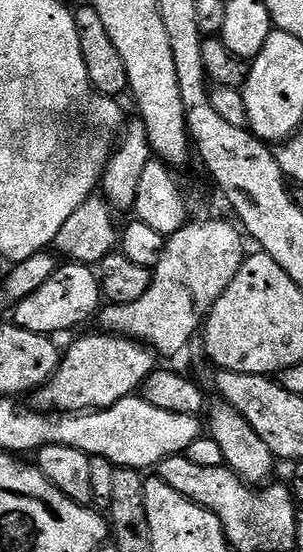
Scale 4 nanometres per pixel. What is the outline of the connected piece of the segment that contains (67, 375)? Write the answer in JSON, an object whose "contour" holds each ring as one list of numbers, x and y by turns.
{"contour":[[109,332,86,334,62,355,62,364,50,381,37,391,43,407,58,412,106,410,112,404,131,397,156,369,156,355,143,343]]}

